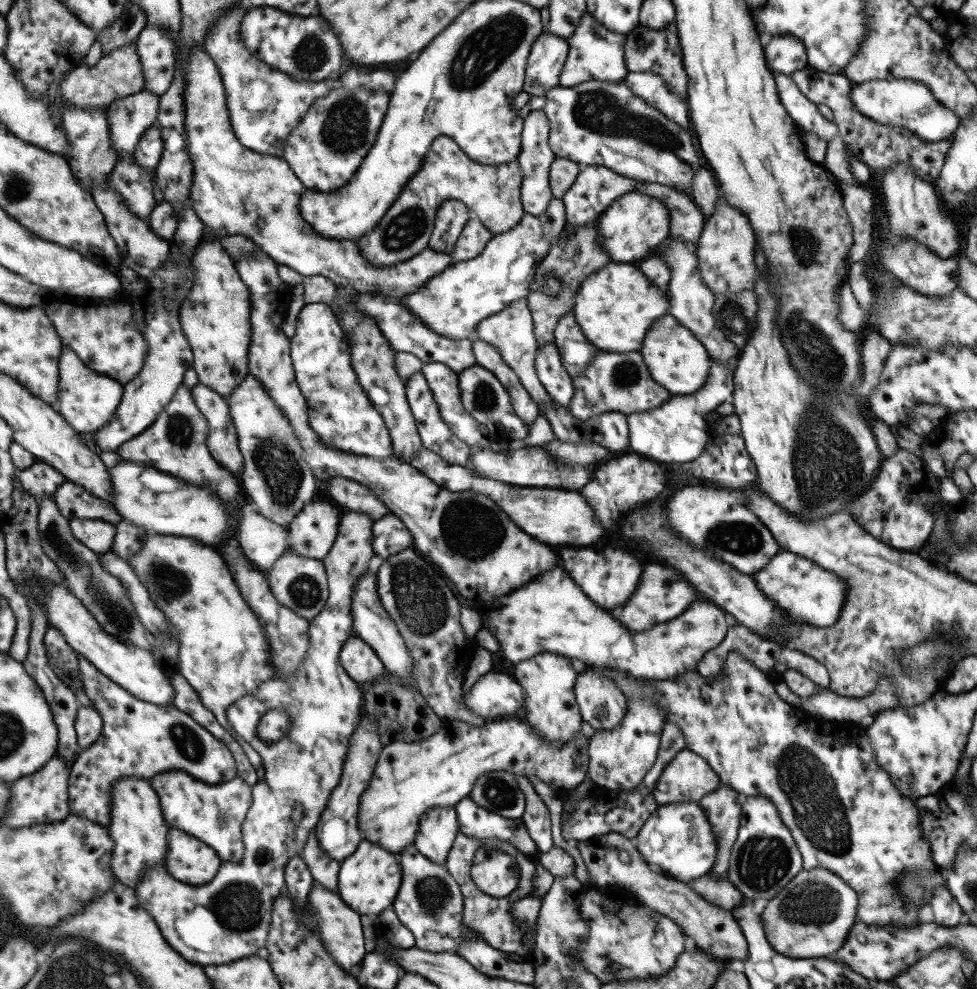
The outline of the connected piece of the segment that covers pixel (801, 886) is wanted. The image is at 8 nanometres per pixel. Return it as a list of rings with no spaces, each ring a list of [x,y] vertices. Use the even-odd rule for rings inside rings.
[[[823,868],[802,869],[785,885],[784,889],[768,901],[759,916],[764,929],[764,937],[775,952],[787,958],[817,958],[830,955],[841,946],[851,925],[857,921],[857,894],[847,884],[844,884],[843,880]]]

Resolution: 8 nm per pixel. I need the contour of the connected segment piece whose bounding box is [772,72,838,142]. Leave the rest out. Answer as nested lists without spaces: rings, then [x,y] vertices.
[[[772,72],[780,103],[790,120],[801,130],[813,133],[825,142],[831,141],[838,133],[833,121],[825,119],[817,107],[798,89],[787,74]]]

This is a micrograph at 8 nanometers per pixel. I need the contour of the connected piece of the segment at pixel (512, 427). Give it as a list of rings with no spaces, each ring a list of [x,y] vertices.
[[[474,365],[457,373],[457,383],[462,408],[477,423],[497,431],[505,436],[507,441],[523,440],[529,434],[530,428],[513,412],[509,395],[491,372],[484,370],[481,366]]]

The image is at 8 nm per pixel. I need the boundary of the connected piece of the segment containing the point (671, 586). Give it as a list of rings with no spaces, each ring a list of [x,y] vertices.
[[[660,564],[643,565],[639,582],[628,599],[621,605],[607,610],[627,630],[641,632],[649,630],[653,625],[679,616],[693,602],[703,600],[700,592],[695,590],[685,577],[673,567]]]

